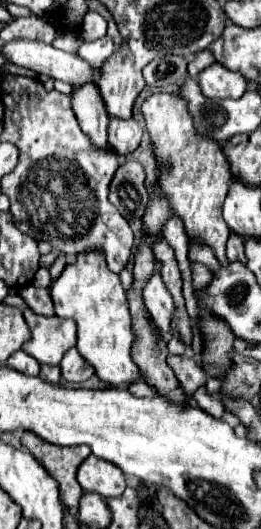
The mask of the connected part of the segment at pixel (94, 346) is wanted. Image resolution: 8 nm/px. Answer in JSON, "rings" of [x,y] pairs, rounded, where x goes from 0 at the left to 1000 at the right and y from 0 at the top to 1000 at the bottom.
{"rings":[[[330,473],[291,484],[284,499],[261,499],[245,514],[199,533],[192,560],[207,567],[215,597],[276,601],[299,616],[299,665],[368,696],[368,711],[421,730],[490,730],[536,718],[529,692],[498,677],[513,628],[498,612],[498,590],[483,552],[452,518],[421,514],[391,473]]]}

